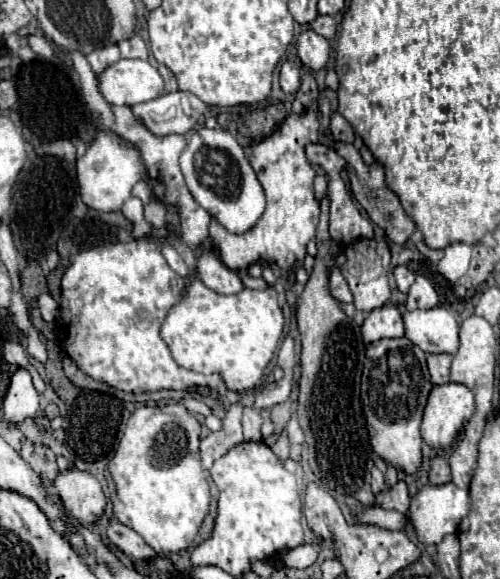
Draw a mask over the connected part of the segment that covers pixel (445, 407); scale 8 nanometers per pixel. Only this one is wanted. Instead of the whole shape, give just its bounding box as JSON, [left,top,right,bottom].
[422,384,474,448]

